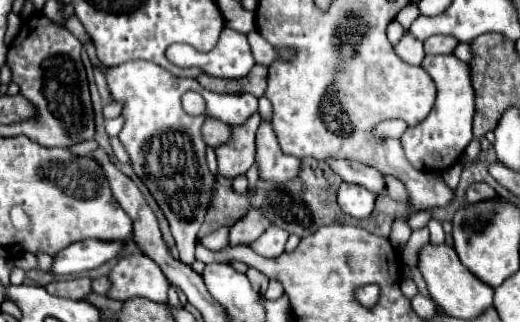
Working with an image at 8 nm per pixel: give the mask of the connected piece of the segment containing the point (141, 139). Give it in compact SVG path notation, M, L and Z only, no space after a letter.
M130 60L120 66L110 66L104 76L112 100L122 102L124 128L118 134L118 140L126 148L134 172L148 186L150 194L170 222L180 262L190 266L196 260L194 250L198 230L210 208L216 176L206 164L206 142L202 138L204 116L188 116L180 106L180 98L188 90L200 92L206 100L206 114L230 128L244 126L248 118L256 114L258 98L250 94L214 94L202 88L196 80L176 78L158 64L146 60Z

